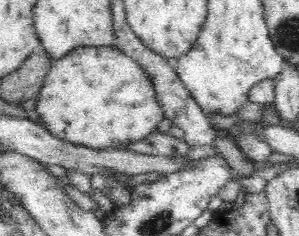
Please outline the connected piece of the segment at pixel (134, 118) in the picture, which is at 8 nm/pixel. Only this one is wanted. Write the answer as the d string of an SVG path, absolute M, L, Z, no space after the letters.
M114 46L73 49L72 53L59 62L52 62L50 72L37 96L34 112L38 115L37 124L54 138L93 150L130 149L149 138L156 132L158 124L165 120L149 78L133 59L125 57Z

